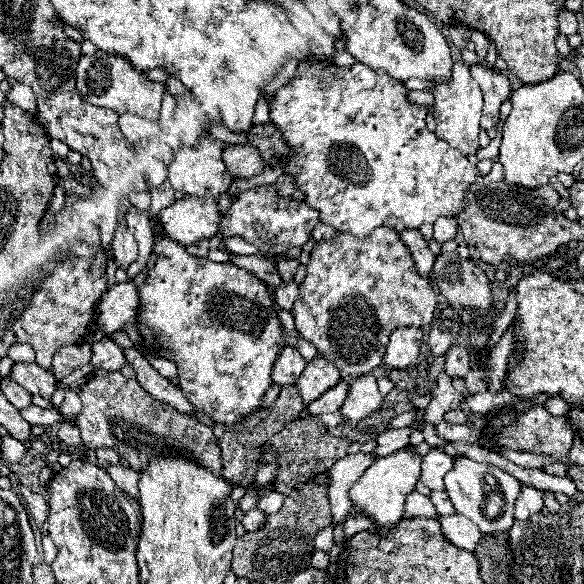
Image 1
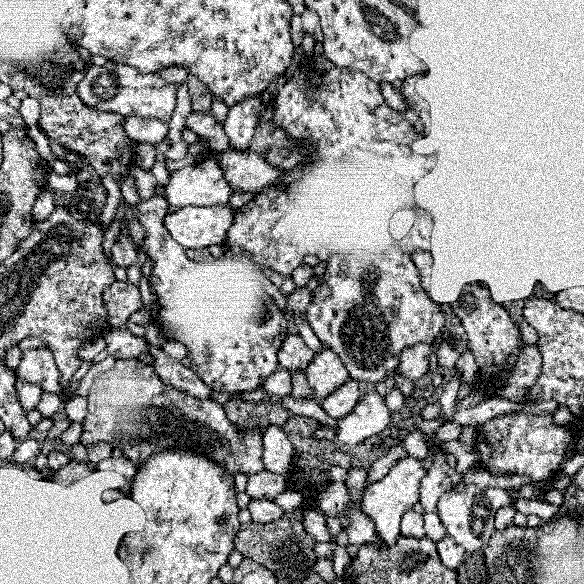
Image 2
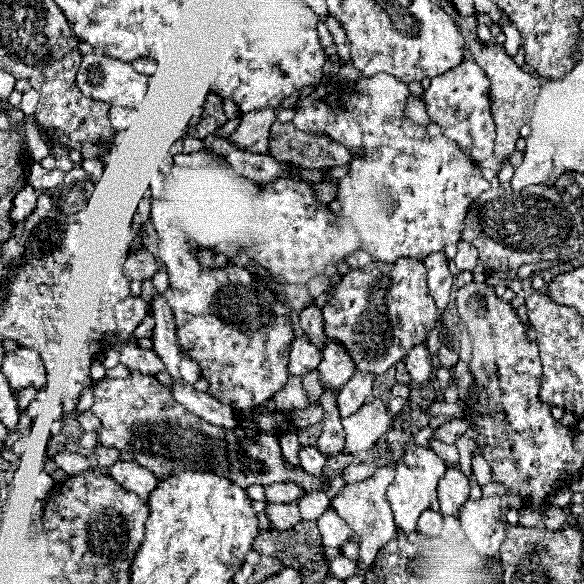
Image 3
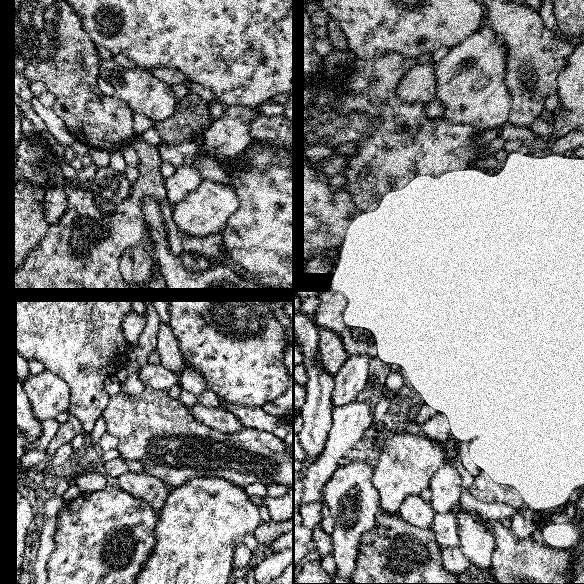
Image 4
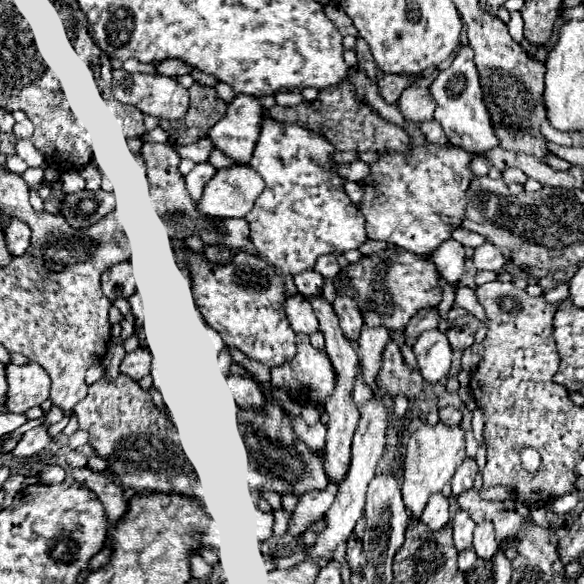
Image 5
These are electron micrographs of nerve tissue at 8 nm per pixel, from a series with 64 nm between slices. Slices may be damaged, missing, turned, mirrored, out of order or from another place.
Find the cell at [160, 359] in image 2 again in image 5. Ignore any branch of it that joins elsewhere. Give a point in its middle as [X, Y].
[244, 392]

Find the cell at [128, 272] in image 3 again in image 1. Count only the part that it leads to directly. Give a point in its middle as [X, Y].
[125, 247]

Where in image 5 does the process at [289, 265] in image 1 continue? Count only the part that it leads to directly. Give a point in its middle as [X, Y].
[328, 266]

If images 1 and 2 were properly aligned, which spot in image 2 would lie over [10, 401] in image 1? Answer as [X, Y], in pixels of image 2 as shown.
[16, 399]

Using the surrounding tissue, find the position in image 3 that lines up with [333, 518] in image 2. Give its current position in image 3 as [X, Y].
[350, 520]

